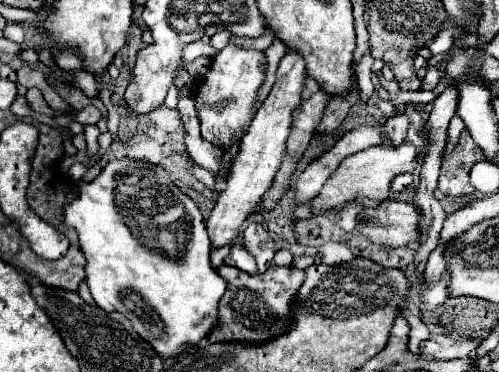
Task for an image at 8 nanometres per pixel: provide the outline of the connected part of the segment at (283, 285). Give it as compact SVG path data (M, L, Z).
M221 265L217 273L227 281L227 291L219 301L217 327L207 335L209 343L221 341L265 341L281 335L289 325L289 305L295 299L297 289L305 281L305 273L295 267L271 265L263 275L249 275L231 265Z

